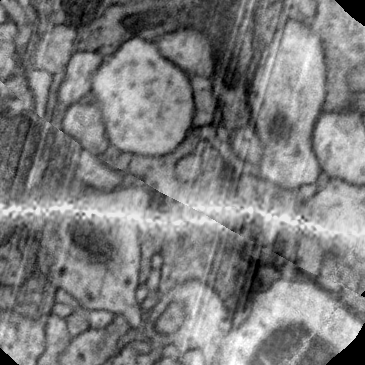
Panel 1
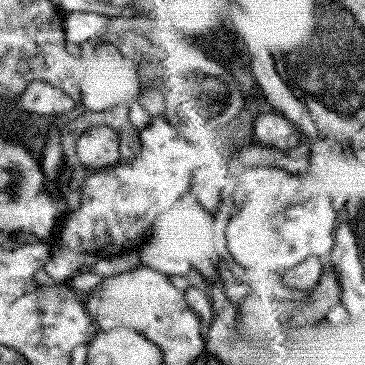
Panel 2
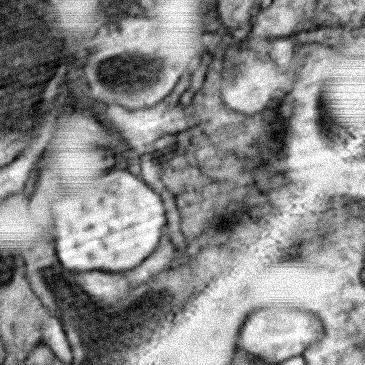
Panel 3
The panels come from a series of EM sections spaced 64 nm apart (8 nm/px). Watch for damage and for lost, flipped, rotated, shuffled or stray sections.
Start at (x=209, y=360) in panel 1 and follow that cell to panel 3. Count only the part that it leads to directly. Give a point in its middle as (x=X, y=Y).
(x=255, y=81)

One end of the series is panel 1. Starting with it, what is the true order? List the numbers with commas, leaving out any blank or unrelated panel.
1, 3, 2

